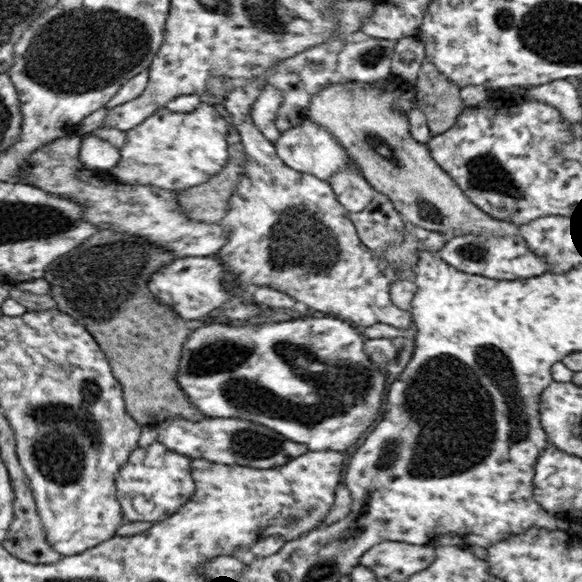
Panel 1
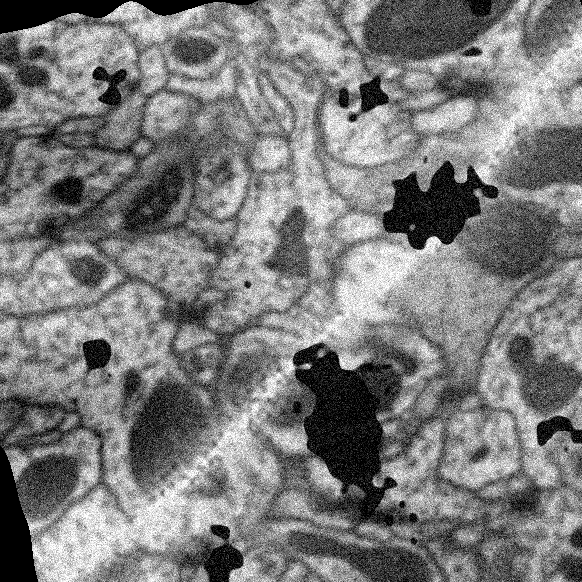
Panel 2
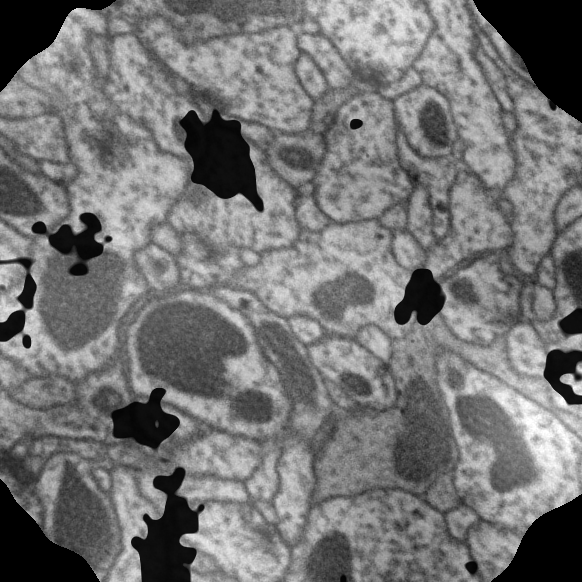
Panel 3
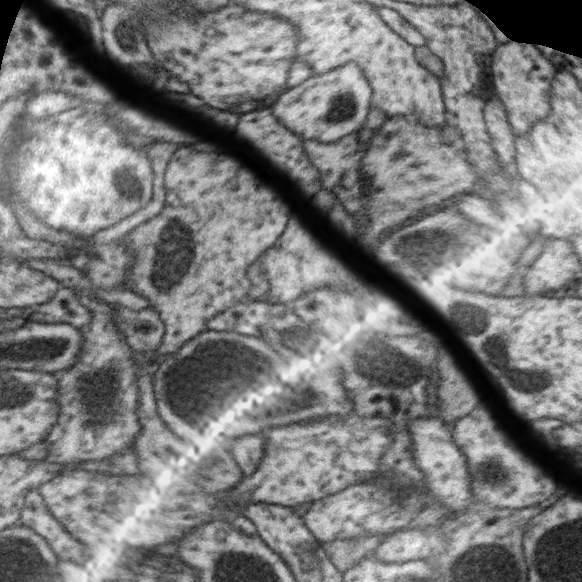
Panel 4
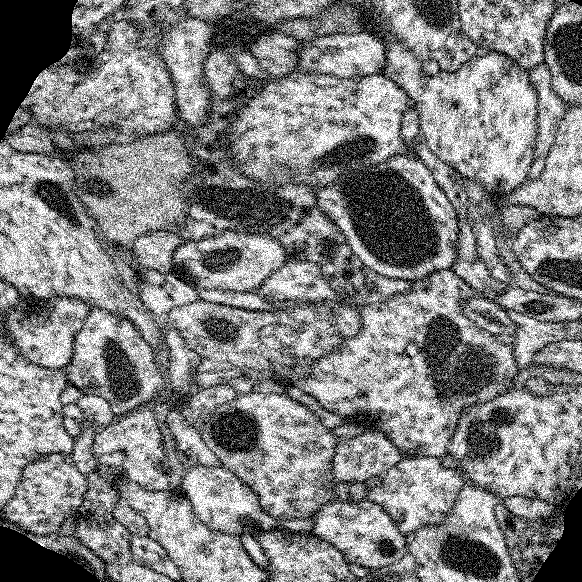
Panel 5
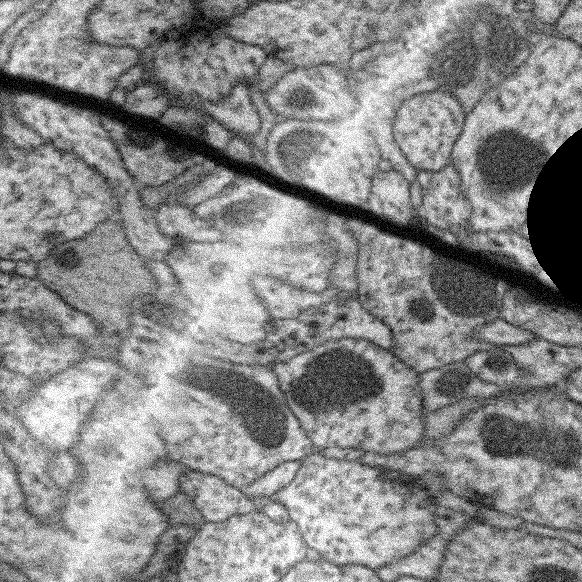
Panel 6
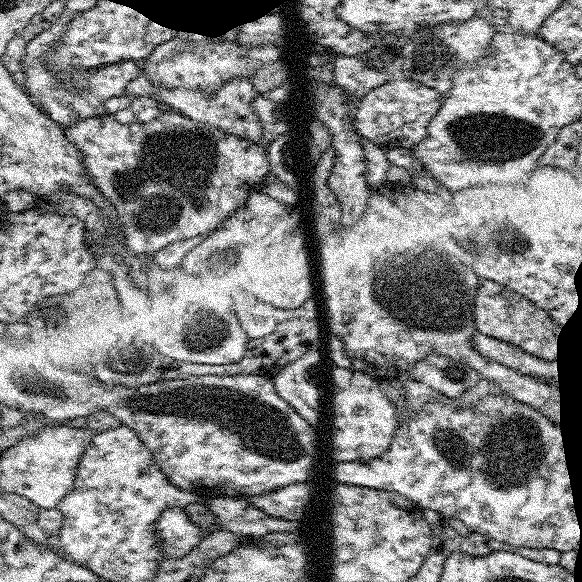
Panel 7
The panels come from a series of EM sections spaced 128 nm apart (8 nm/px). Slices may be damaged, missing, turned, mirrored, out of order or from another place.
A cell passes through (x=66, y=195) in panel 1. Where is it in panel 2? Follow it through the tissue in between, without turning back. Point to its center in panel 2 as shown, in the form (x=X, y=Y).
(x=354, y=226)

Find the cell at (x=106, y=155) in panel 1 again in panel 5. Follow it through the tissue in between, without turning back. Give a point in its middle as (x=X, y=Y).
(x=45, y=335)

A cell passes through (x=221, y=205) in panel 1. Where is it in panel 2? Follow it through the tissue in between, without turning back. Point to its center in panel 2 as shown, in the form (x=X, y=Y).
(x=508, y=238)

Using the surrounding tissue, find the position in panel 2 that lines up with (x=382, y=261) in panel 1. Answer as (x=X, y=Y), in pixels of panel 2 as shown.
(x=198, y=274)

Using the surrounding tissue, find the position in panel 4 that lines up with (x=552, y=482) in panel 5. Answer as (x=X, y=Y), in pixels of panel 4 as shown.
(x=40, y=136)

